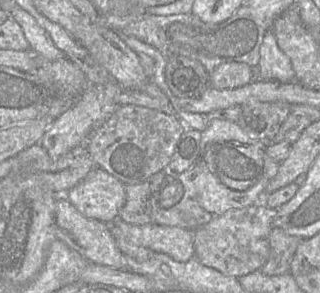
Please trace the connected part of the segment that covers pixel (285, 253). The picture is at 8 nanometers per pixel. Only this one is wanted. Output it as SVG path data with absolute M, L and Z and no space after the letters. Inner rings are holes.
M273 228L269 236L270 255L260 271L266 276L289 274L291 260L302 240L280 228Z

